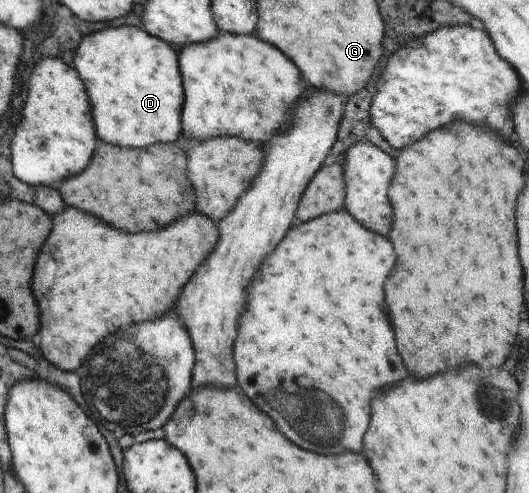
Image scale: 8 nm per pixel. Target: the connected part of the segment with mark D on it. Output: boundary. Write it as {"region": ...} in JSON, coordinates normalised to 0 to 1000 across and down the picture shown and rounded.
{"region":[[[255,53],[198,57],[151,77],[136,134],[164,178],[185,284],[270,302],[295,290],[333,290],[344,280],[346,166],[336,114],[314,83]]]}

